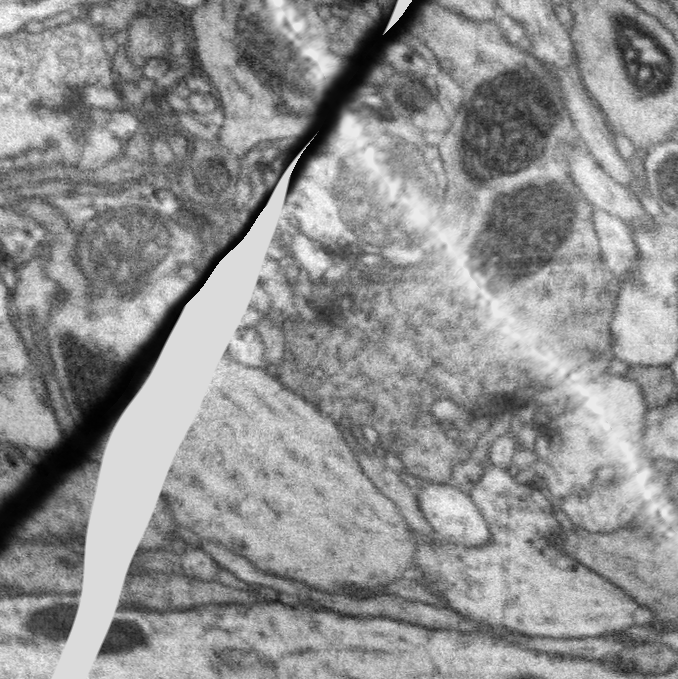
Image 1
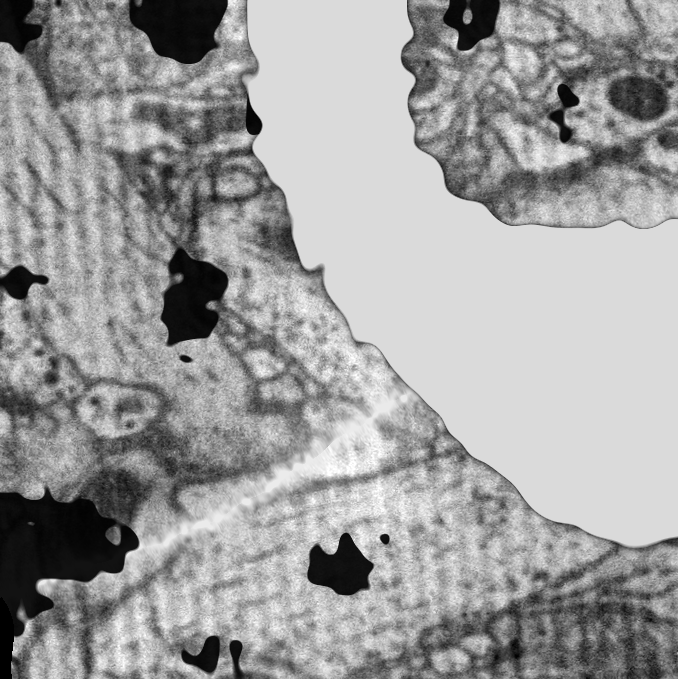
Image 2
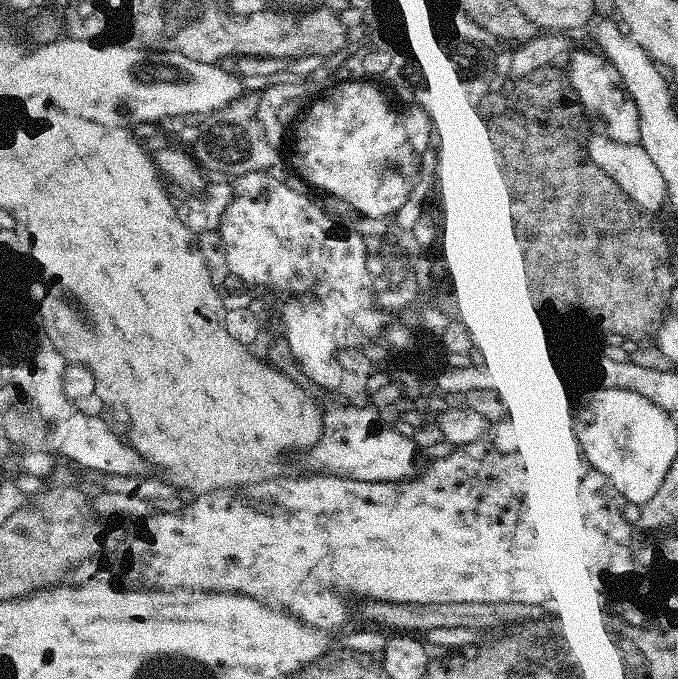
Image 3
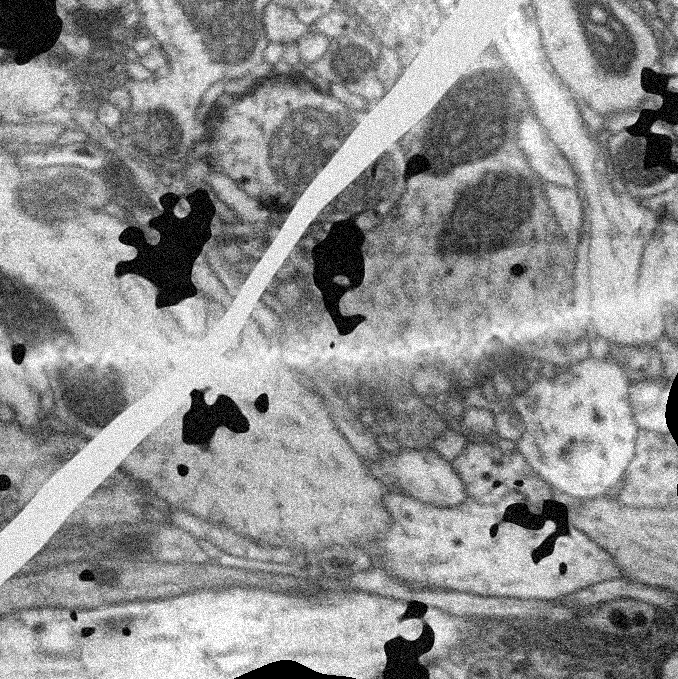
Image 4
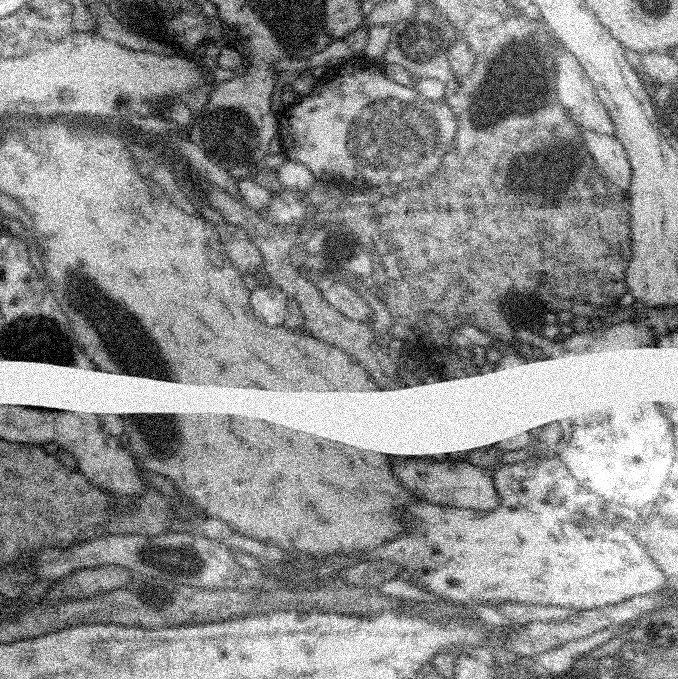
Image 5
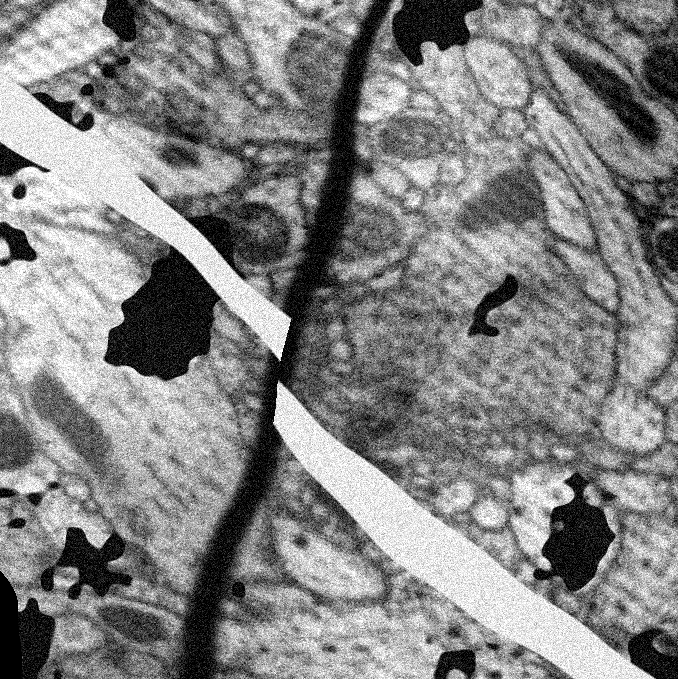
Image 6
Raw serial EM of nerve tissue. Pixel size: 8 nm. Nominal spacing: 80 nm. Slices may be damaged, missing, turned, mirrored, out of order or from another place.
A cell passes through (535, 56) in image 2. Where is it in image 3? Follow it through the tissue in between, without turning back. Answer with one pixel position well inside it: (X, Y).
(613, 113)

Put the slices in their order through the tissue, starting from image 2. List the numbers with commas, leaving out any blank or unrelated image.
2, 3, 6, 5, 4, 1

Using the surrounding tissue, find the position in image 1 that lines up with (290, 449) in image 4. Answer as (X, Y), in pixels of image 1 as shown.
(303, 476)

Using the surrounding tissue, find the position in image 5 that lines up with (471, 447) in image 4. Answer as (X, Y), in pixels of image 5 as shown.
(515, 459)

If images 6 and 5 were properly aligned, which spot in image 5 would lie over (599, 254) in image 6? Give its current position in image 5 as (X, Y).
(606, 126)

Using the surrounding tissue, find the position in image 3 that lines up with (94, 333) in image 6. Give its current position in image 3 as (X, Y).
(100, 225)

